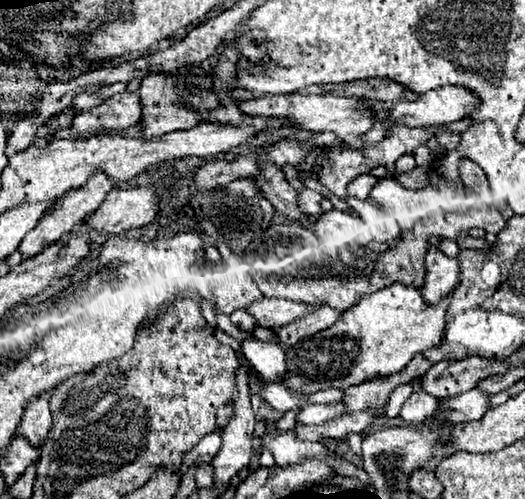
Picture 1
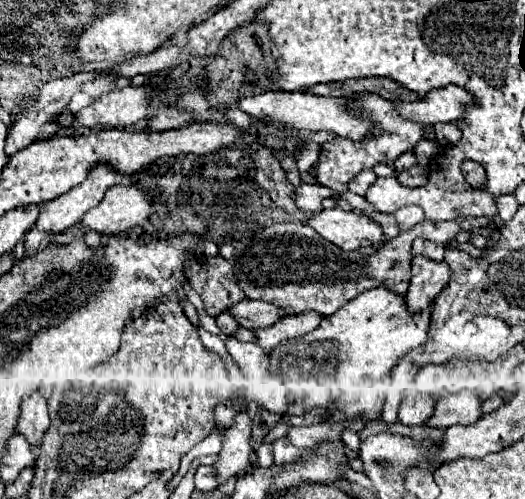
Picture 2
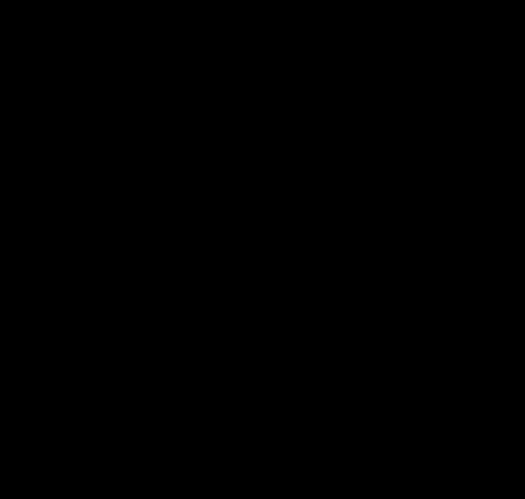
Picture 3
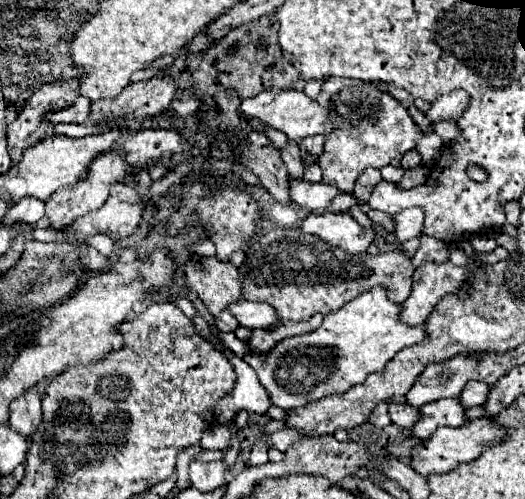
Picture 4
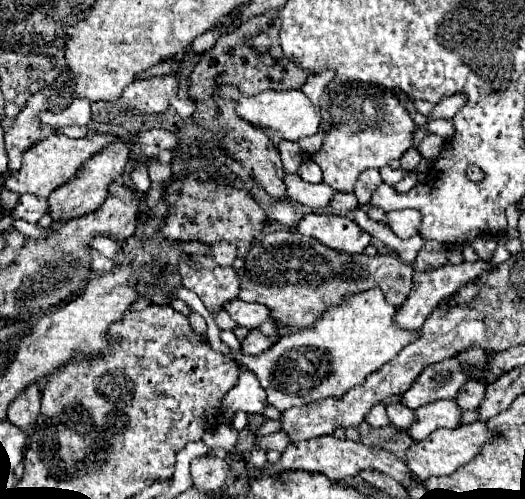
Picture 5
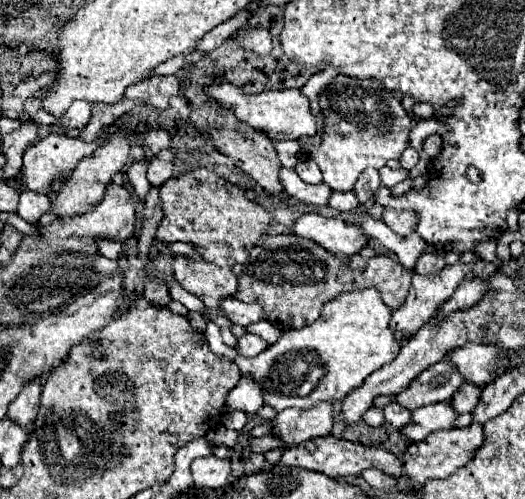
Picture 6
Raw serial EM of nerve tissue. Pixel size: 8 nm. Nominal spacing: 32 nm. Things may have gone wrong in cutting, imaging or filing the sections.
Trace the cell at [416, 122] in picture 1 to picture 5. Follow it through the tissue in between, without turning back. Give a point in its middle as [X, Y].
[450, 106]

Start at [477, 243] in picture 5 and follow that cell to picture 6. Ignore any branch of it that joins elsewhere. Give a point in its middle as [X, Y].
[486, 250]

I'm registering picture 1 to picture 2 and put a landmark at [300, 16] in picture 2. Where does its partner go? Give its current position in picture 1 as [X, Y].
[299, 19]

